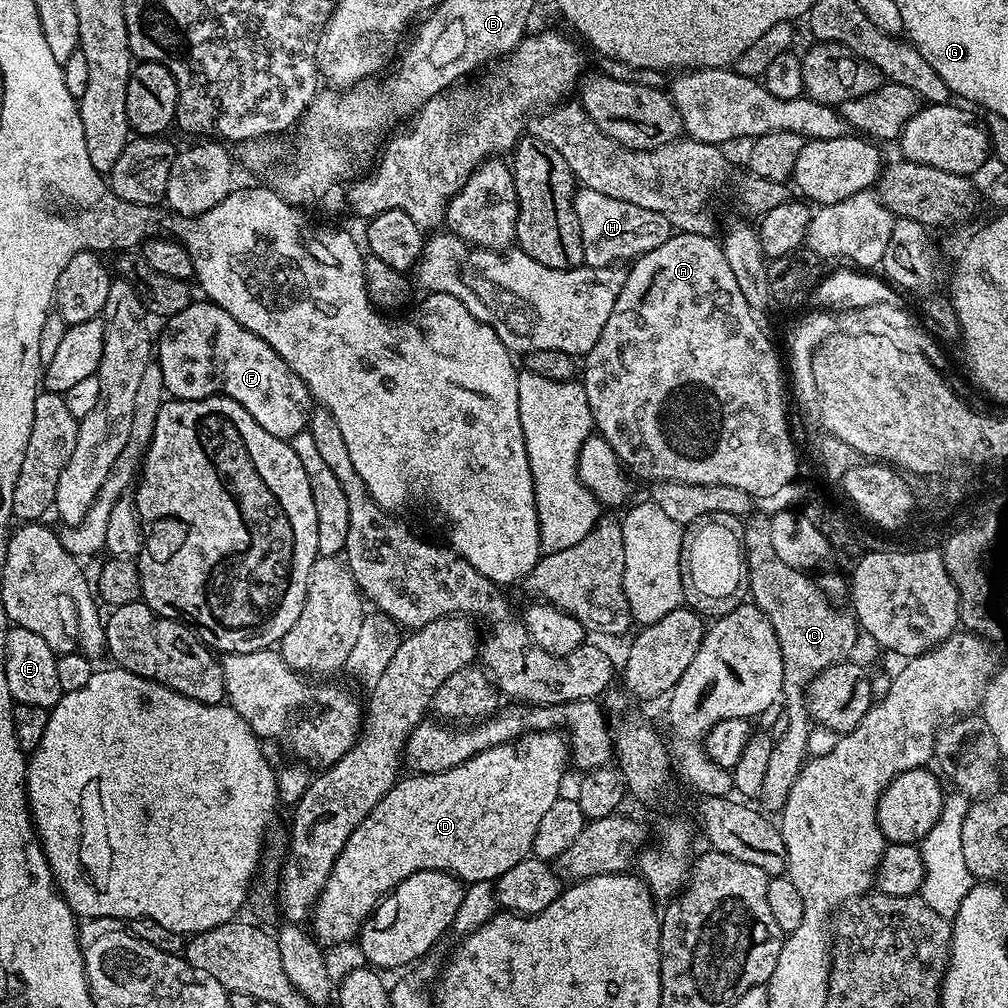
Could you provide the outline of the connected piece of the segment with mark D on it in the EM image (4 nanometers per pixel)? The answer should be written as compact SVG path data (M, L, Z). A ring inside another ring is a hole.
M559 731L529 732L521 736L515 743L494 746L490 750L478 753L474 758L467 760L465 764L459 764L445 772L408 774L397 780L394 787L382 798L382 802L378 802L378 806L374 806L374 810L370 810L370 814L361 822L358 830L354 830L354 834L350 834L346 846L342 846L342 854L338 854L338 862L334 862L334 868L330 870L330 878L326 878L326 886L322 890L318 902L312 907L310 917L312 936L324 946L355 941L359 937L360 928L368 920L368 917L377 911L376 903L384 895L385 899L400 883L406 878L410 878L410 874L415 872L438 870L439 872L451 872L461 882L473 880L494 882L499 876L506 874L506 870L510 870L510 866L518 866L518 862L529 859L534 834L538 834L538 822L542 822L542 818L549 812L550 806L554 806L554 802L561 799L560 783L564 780L564 767L567 764L570 764L570 745Z

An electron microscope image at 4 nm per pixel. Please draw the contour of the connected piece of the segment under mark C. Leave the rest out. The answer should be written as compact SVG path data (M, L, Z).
M753 515L747 519L744 527L744 552L747 558L748 587L751 603L766 614L770 626L774 626L774 634L778 638L778 646L782 650L782 674L780 675L780 687L782 696L782 714L788 719L786 734L782 738L774 741L770 750L770 762L767 763L766 774L763 775L761 792L758 797L758 804L765 813L776 814L784 807L786 798L790 798L790 786L798 782L798 774L804 768L809 759L808 739L812 736L814 721L808 712L808 701L805 700L805 693L816 676L822 674L824 670L832 664L843 661L851 657L852 647L856 644L856 632L858 636L858 625L856 617L844 612L840 608L832 609L829 597L813 578L808 577L801 569L787 566L783 563L777 553L770 537L771 519L766 515Z

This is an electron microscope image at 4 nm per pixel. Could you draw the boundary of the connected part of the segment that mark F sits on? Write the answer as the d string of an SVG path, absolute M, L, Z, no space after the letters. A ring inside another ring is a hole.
M193 302L166 320L154 356L162 370L165 393L174 400L201 400L225 395L234 398L262 426L291 441L305 431L314 401L306 382L258 334L246 330L226 310L211 302Z

